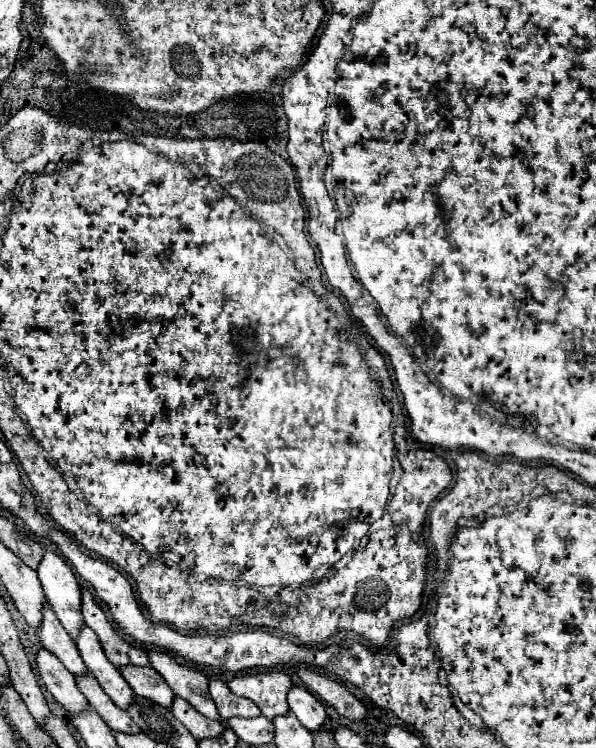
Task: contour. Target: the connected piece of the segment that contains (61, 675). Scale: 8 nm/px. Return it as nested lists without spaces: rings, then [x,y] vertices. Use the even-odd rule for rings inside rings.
[[[42,649],[38,651],[36,657],[36,665],[40,671],[40,677],[44,679],[46,689],[54,695],[54,699],[70,713],[70,715],[78,715],[84,709],[90,709],[88,699],[84,699],[84,695],[80,693],[74,675],[60,663],[60,659],[56,655],[52,655],[50,651]]]

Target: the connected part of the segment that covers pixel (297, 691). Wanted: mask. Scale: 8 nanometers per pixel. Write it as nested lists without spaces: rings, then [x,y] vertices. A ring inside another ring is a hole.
[[[292,687],[290,689],[288,705],[290,705],[290,711],[298,717],[298,721],[308,731],[316,731],[326,719],[326,709],[320,703],[320,699],[314,697],[310,691],[306,691],[304,687]]]

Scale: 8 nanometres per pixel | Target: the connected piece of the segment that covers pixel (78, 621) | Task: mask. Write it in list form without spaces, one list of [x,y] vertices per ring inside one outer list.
[[[46,549],[38,565],[38,577],[42,581],[46,599],[58,615],[60,623],[64,625],[68,635],[76,639],[80,627],[84,625],[84,617],[80,611],[82,587],[78,585],[78,579],[72,573],[70,565],[52,549]]]

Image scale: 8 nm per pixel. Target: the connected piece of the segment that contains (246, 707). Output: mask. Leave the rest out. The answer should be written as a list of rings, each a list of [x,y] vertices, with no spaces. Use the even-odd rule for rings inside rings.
[[[210,681],[210,695],[224,719],[230,717],[258,717],[260,709],[246,697],[234,695],[224,681]]]

